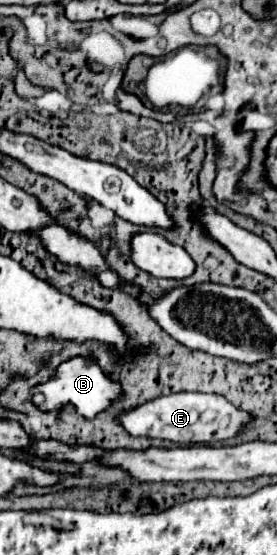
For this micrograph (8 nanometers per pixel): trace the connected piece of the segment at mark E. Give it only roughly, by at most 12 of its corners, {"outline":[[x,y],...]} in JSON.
{"outline":[[175,393],[121,413],[131,435],[207,445],[253,421],[223,395]]}

